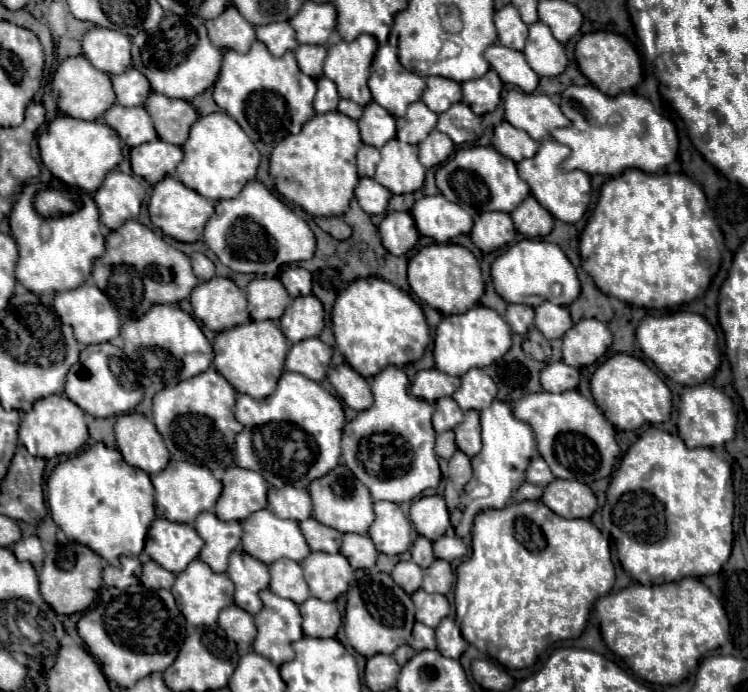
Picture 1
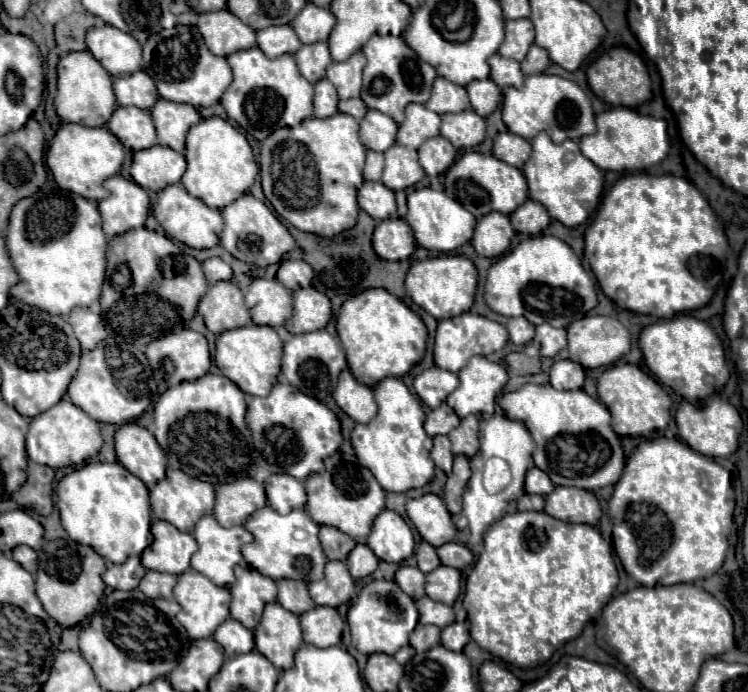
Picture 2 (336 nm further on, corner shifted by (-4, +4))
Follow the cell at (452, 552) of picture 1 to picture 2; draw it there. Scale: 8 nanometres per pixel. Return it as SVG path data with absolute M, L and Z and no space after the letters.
M448 542L440 548L436 548L436 552L438 552L444 566L452 566L452 568L458 568L458 570L466 568L474 558L470 548L460 544L460 542Z

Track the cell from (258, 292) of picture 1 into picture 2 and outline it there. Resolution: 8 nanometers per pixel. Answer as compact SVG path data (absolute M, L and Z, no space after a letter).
M256 278L248 286L246 306L250 308L254 324L278 328L292 316L292 292L276 278Z

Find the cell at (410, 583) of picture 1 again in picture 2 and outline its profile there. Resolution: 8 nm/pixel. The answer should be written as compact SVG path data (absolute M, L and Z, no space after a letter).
M402 566L396 572L396 582L398 586L414 600L424 596L424 584L426 584L426 576L420 572L420 568L416 566Z

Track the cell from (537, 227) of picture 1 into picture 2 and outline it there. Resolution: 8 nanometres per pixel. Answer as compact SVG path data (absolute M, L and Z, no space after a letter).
M526 200L524 206L516 210L516 214L510 214L510 220L516 232L530 234L530 236L538 236L550 226L548 212L544 210L544 206L540 206L540 202L534 200Z

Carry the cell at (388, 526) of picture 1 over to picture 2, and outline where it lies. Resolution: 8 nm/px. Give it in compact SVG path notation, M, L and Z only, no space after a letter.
M382 510L372 524L372 532L366 542L372 552L386 562L402 562L414 552L412 528L394 510Z

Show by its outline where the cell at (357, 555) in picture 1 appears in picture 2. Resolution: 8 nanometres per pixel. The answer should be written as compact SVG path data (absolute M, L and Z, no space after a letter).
M356 544L352 554L348 554L346 558L346 564L354 578L364 578L376 570L378 558L376 554L372 554L372 550L366 544Z

